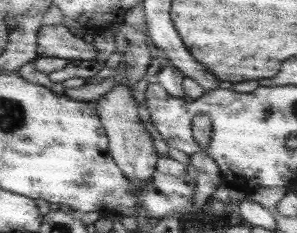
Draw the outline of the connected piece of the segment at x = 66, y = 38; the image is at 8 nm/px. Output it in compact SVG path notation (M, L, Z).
M58 25L41 26L37 30L36 55L66 60L93 60L99 53L93 44L76 37L69 29Z

